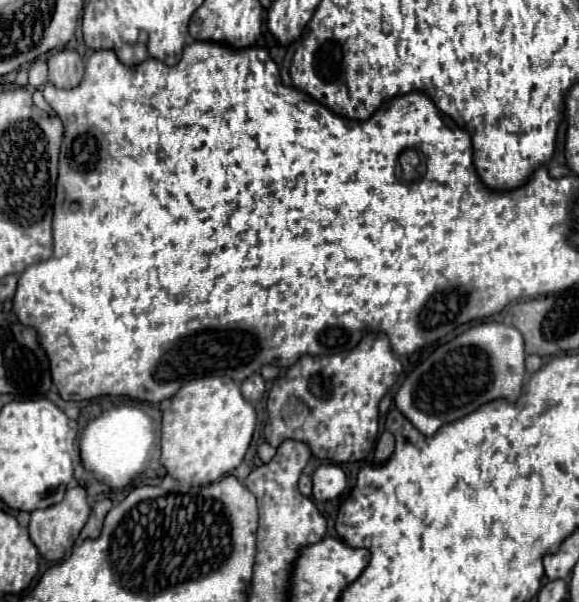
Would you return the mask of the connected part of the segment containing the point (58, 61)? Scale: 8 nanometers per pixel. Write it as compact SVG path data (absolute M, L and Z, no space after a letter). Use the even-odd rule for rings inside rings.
M63 49L49 57L49 83L55 87L75 87L83 77L83 59L77 51Z

